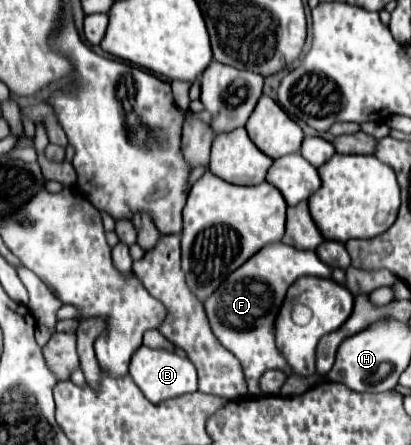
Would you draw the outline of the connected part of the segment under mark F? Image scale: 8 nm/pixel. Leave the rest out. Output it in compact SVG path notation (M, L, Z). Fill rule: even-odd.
M270 243L262 247L254 257L250 257L242 269L230 273L230 277L226 277L226 281L222 281L222 285L204 301L212 333L240 361L250 395L262 395L258 389L258 379L268 369L280 369L288 377L296 375L276 347L278 311L284 303L286 291L296 279L304 275L330 277L330 273L332 269L320 261L316 251L298 251L286 243Z

